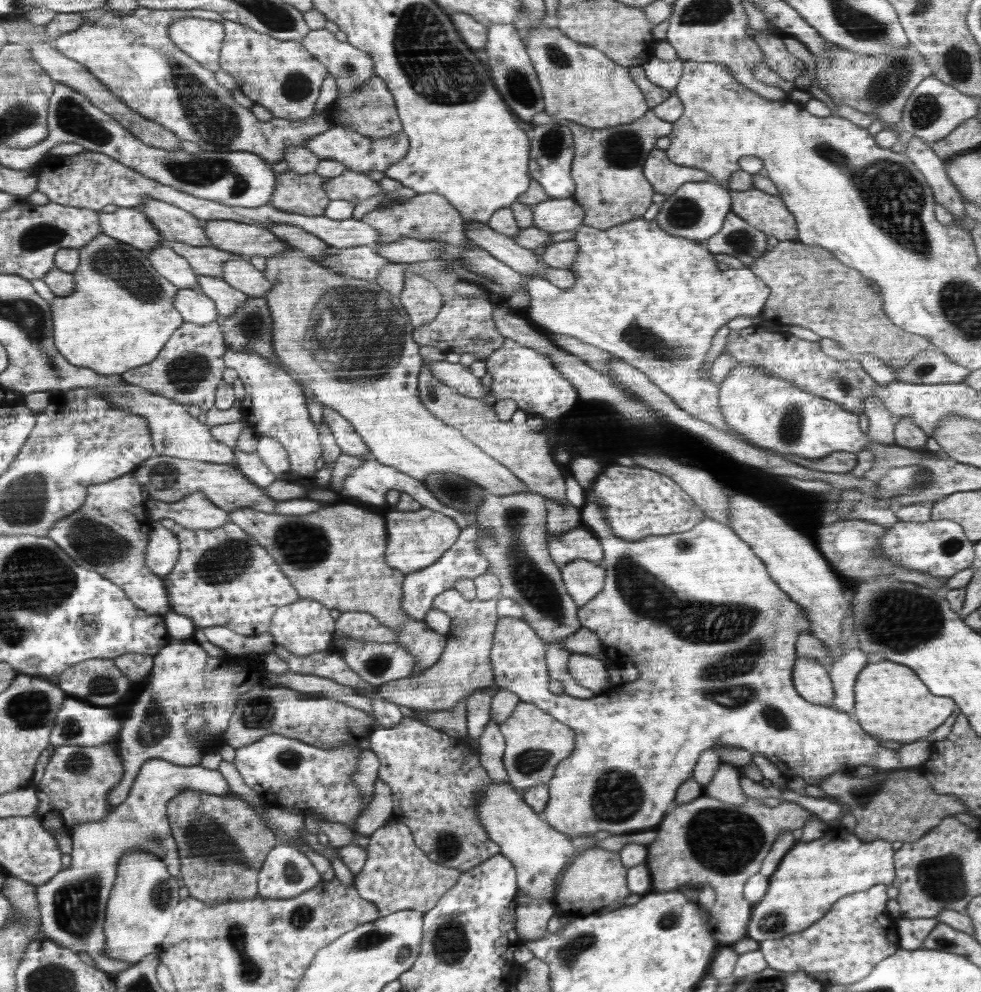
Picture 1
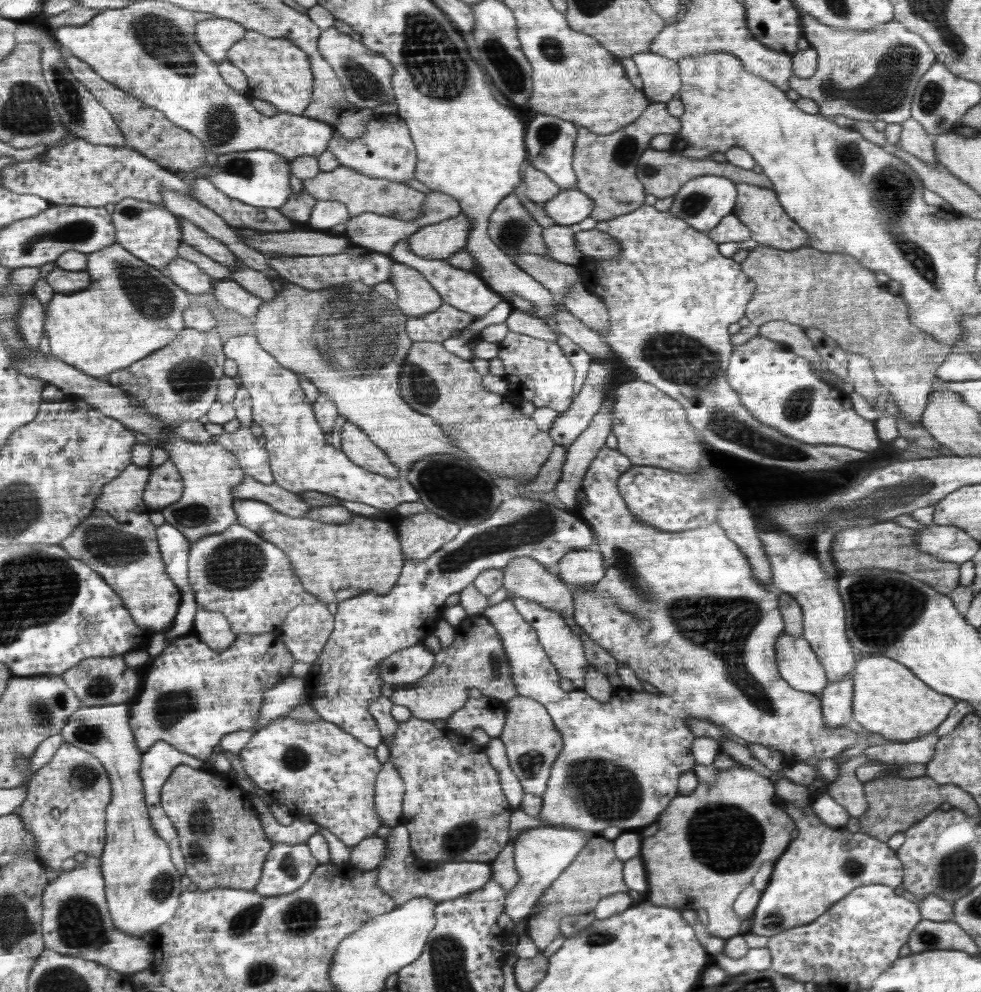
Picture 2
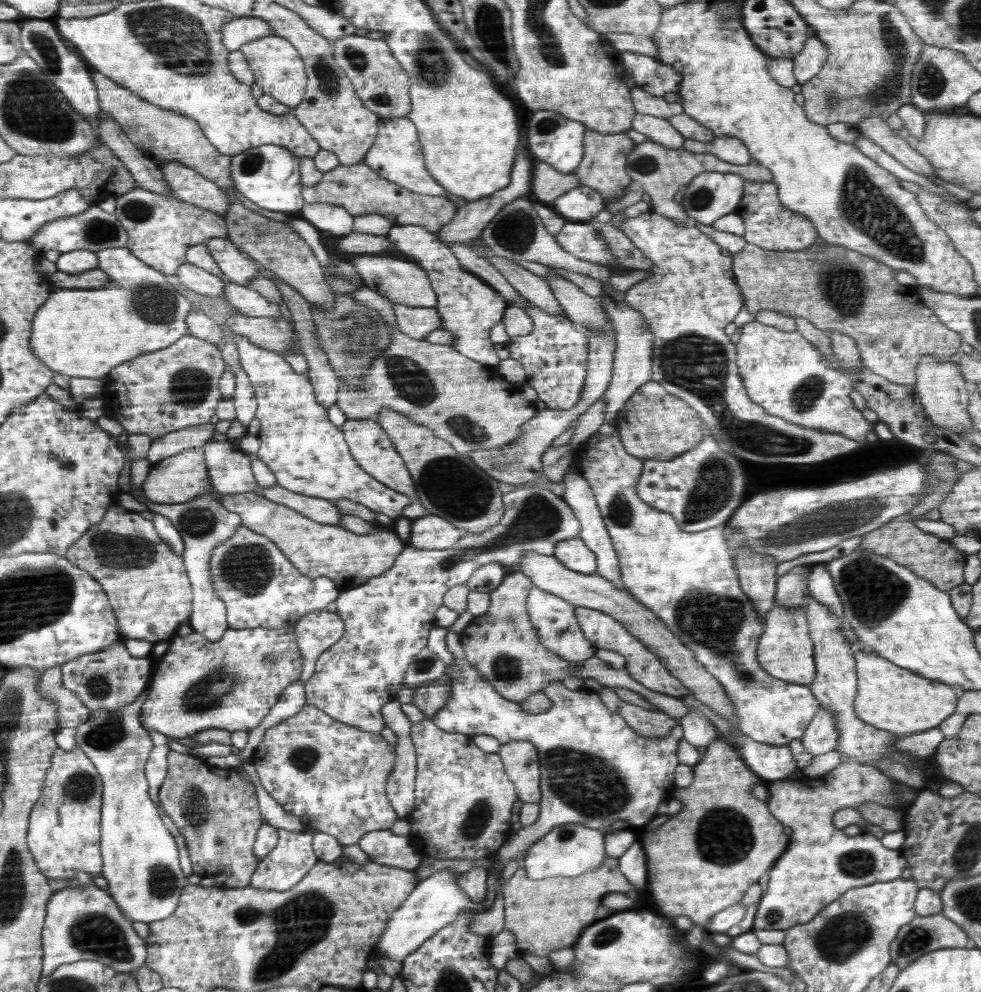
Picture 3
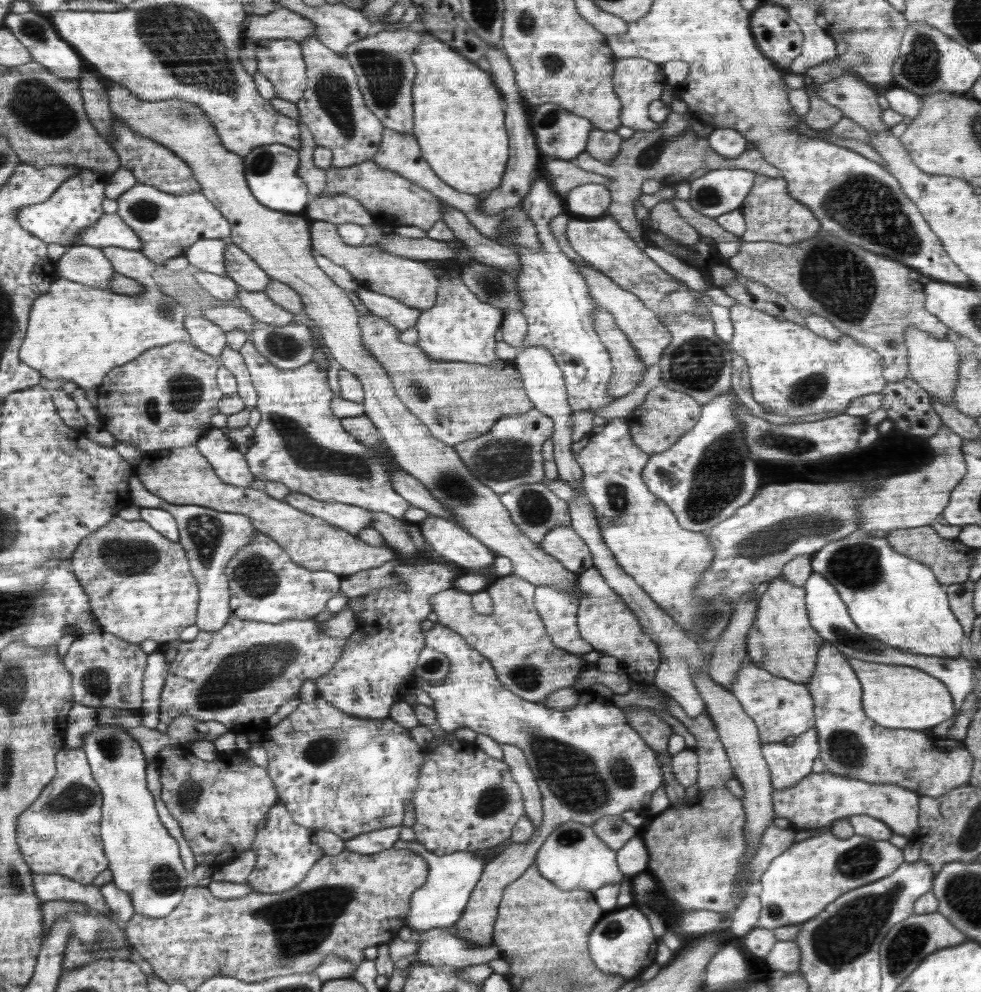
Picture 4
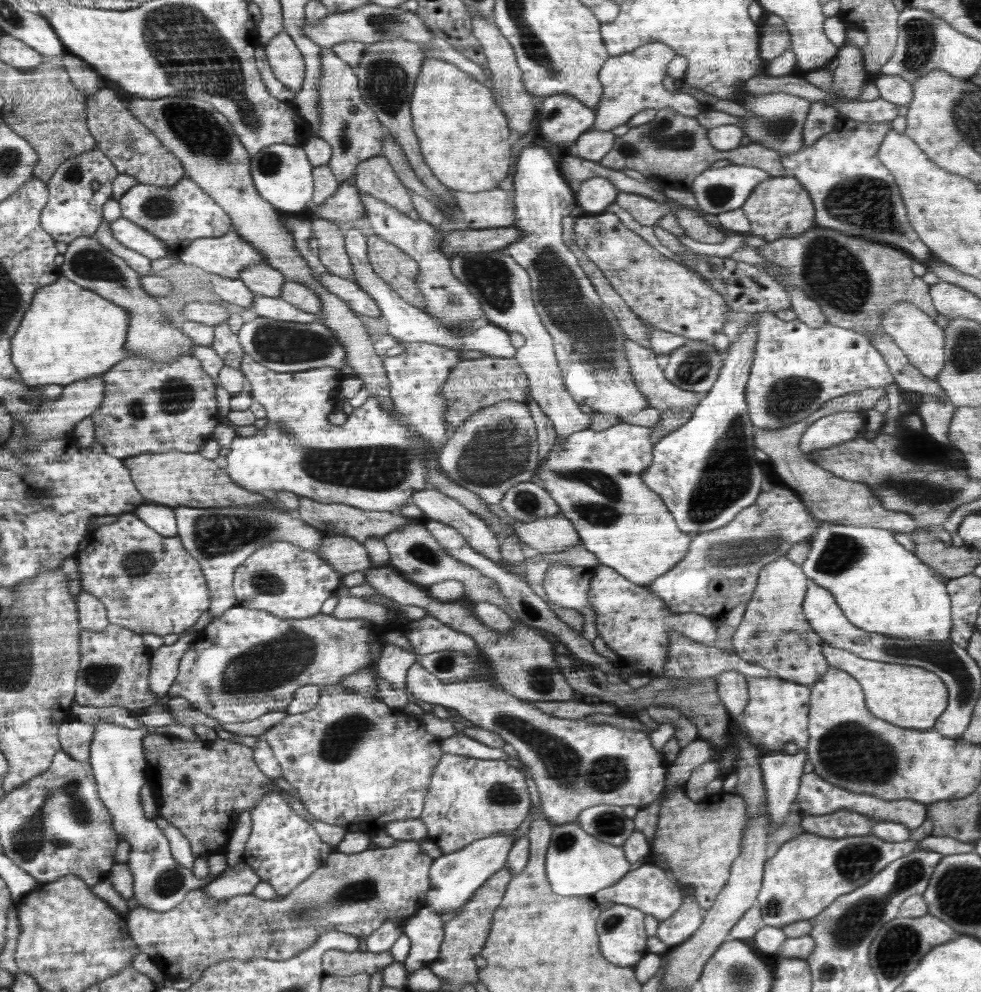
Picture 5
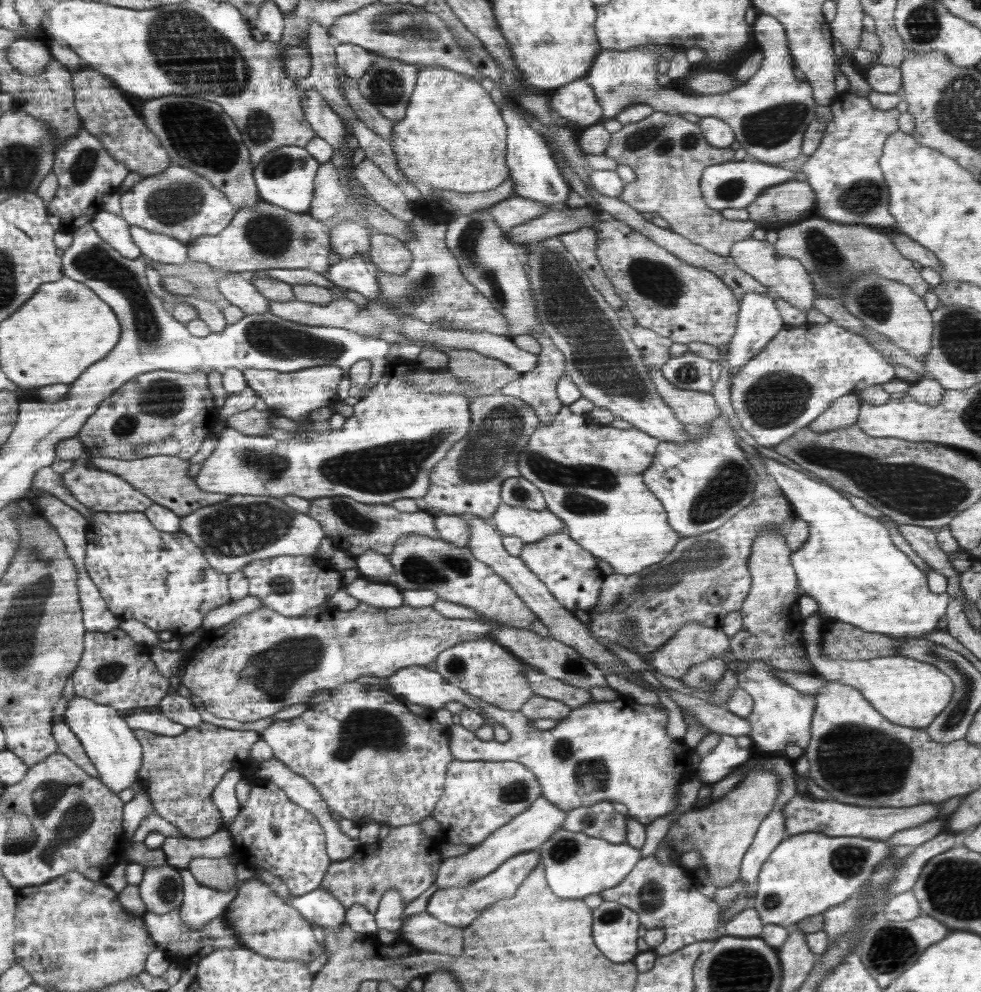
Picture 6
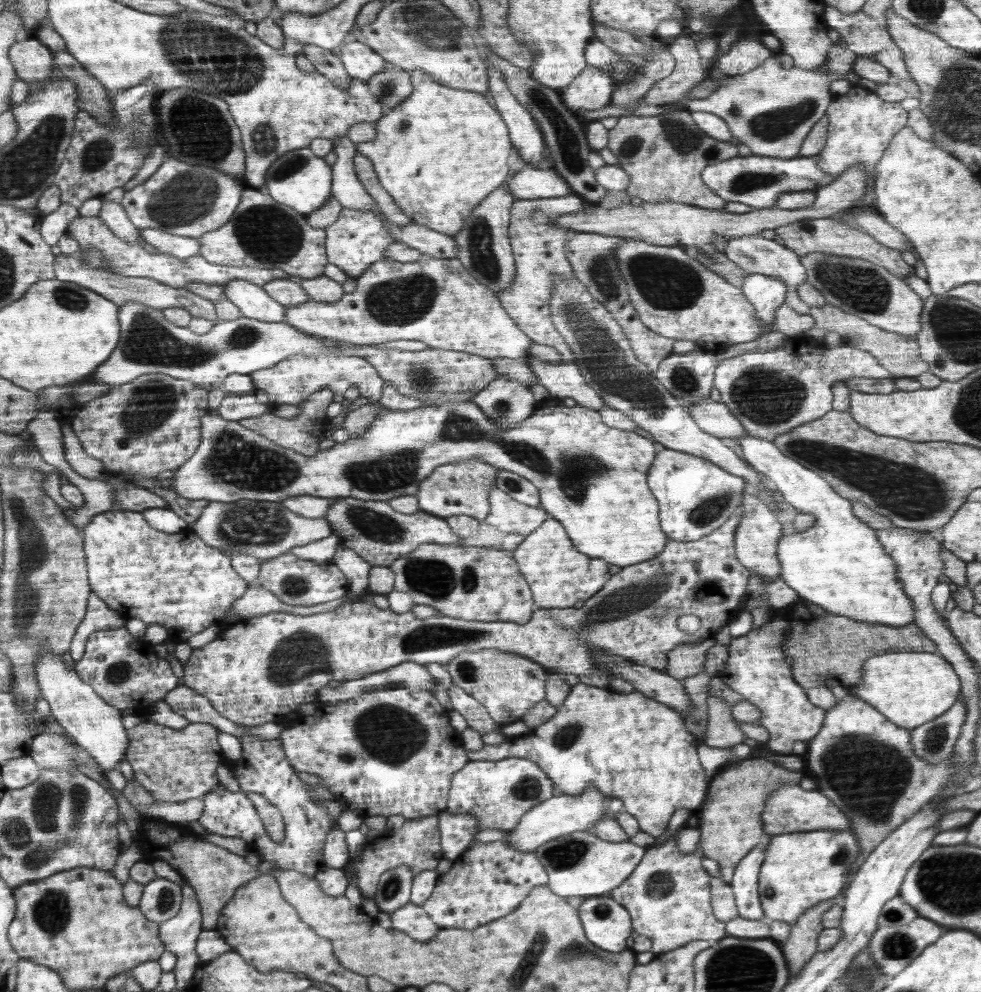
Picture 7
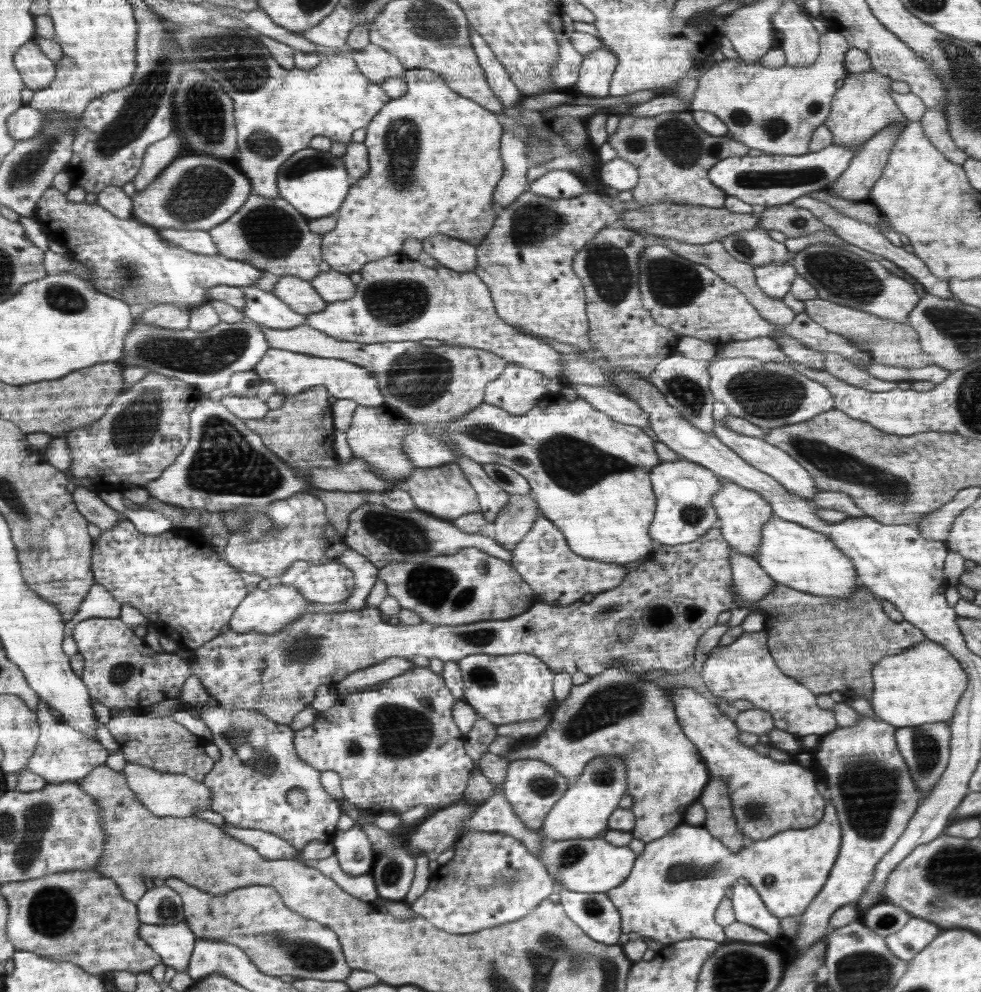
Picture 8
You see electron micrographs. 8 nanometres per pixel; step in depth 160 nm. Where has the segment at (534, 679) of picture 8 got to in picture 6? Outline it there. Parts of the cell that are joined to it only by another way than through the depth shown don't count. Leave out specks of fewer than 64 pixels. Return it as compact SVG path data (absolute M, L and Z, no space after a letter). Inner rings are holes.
M491 638L460 642L438 655L436 672L450 684L468 692L468 695L490 702L490 705L508 711L518 711L532 698L532 690L522 675L524 662Z

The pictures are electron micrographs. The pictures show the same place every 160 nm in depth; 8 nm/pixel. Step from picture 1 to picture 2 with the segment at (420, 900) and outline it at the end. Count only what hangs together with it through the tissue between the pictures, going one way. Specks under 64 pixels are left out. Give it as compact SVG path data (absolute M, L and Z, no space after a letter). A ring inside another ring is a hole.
M406 826L391 832L385 838L387 854L374 870L377 872L377 885L395 902L395 907L410 899L428 897L435 901L445 901L472 894L480 890L491 878L491 865L483 862L424 862L415 856L411 849Z

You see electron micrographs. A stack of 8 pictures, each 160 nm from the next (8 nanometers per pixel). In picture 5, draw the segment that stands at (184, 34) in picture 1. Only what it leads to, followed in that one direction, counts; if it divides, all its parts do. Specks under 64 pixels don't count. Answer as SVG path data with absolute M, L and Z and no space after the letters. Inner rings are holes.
M367 4L352 11L332 13L319 22L307 22L305 20L303 31L312 42L318 43L324 48L331 48L340 42L349 40L363 42L369 46L376 42L390 41L395 38L406 38L424 48L431 42L433 35L418 15L402 9L394 10L394 8L378 6L378 4Z

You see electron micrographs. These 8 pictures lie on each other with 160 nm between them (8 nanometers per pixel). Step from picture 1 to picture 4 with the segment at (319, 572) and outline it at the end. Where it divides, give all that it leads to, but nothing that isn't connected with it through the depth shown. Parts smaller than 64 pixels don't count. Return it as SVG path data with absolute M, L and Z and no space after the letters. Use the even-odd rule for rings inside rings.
M196 445L147 453L136 466L136 476L148 492L172 505L194 503L214 510L246 514L257 526L258 533L275 539L295 563L308 570L327 570L345 578L398 558L391 546L385 543L370 545L357 535L298 510L290 503L266 494L266 491L222 482Z

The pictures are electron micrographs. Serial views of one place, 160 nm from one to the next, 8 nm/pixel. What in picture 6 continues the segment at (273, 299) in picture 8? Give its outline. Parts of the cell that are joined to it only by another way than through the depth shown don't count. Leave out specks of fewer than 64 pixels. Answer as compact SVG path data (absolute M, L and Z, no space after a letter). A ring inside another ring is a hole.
M228 274L218 282L218 286L222 296L234 306L241 308L246 315L269 312L270 300L248 280L244 280L240 274Z

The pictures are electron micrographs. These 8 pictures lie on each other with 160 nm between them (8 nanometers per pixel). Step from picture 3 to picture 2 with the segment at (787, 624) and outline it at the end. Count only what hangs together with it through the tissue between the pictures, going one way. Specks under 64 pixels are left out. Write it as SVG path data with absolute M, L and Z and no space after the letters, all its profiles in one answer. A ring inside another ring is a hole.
M782 631L775 644L780 677L795 690L820 696L828 678L810 643L803 636L793 637Z

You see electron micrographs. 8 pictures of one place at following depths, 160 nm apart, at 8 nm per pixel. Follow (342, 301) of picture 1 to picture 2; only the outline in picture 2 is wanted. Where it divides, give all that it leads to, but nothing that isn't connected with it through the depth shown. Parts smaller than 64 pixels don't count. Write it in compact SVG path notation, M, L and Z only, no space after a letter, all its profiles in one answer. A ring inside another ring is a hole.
M362 282L337 284L330 288L308 290L294 283L282 284L282 290L272 300L265 301L257 310L254 328L262 348L274 355L283 367L312 381L320 393L333 398L339 416L361 427L376 446L385 450L389 461L405 473L417 460L434 455L452 455L462 460L472 460L445 434L431 417L412 410L399 393L399 376L408 350L412 348L405 330L405 315L387 298L378 294L373 286Z

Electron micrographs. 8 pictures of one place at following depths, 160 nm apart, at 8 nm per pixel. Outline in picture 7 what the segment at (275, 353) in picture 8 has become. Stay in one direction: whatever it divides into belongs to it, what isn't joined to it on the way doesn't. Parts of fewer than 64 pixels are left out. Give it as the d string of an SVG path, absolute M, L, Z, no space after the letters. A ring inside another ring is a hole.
M352 354L294 355L269 369L254 371L250 376L256 390L266 390L270 402L278 404L300 405L322 389L344 394L351 386L357 386L360 396L368 398L379 413L366 432L344 443L336 443L330 449L319 450L314 456L278 446L273 440L262 438L257 432L254 434L254 431L234 432L230 430L230 422L218 420L217 410L206 413L201 421L201 444L193 456L176 469L172 487L184 498L209 501L191 527L208 546L230 558L240 553L266 561L288 553L295 546L322 540L333 533L324 517L304 518L294 514L283 505L286 498L310 495L333 500L352 497L363 501L389 501L399 496L415 495L420 482L429 478L434 469L466 458L477 458L496 468L512 471L537 486L539 506L565 528L574 548L586 556L602 558L610 565L627 567L654 558L670 540L660 526L659 502L647 485L647 472L654 462L656 445L634 431L607 426L597 410L582 405L538 407L525 421L509 429L501 429L472 401L391 410L379 401L385 380L378 376L377 370L366 359Z

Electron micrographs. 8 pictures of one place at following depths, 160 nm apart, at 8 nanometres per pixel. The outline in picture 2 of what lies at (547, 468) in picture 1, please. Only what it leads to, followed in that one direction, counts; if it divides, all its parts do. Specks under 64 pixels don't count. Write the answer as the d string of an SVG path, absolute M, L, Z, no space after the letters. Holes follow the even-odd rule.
M413 342L400 369L399 393L412 410L431 416L455 442L455 446L465 452L480 469L496 472L500 477L518 482L530 482L538 476L539 470L548 460L556 444L547 432L536 427L530 415L525 415L519 406L507 401L505 395L495 395L484 390L482 379L482 374L474 369L471 361L445 350L443 344Z

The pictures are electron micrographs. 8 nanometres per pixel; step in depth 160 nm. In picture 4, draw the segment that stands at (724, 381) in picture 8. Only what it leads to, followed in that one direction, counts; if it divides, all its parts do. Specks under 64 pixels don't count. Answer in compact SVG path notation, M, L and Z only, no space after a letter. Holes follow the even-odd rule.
M735 305L729 312L733 324L730 350L743 357L748 365L754 400L770 414L796 418L806 415L814 418L841 415L854 399L879 393L887 385L882 357L874 349L858 344L850 336L844 335L840 340L826 340L808 330L808 327L744 305Z

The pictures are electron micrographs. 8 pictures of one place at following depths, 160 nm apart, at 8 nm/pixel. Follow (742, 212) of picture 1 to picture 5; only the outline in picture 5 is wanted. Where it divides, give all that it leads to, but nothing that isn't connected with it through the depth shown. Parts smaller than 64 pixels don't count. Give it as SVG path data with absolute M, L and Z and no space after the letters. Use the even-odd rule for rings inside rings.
M771 176L768 180L756 185L741 208L746 219L750 221L749 234L762 238L768 243L778 238L800 236L816 226L815 209L810 195L806 189L803 189L797 178L792 176Z

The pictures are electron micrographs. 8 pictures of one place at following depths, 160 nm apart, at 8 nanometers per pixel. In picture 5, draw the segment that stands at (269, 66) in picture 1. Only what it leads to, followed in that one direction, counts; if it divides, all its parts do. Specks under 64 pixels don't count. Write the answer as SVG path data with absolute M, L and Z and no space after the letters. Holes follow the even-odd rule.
M284 29L262 45L274 76L288 89L300 93L306 81L304 55Z

